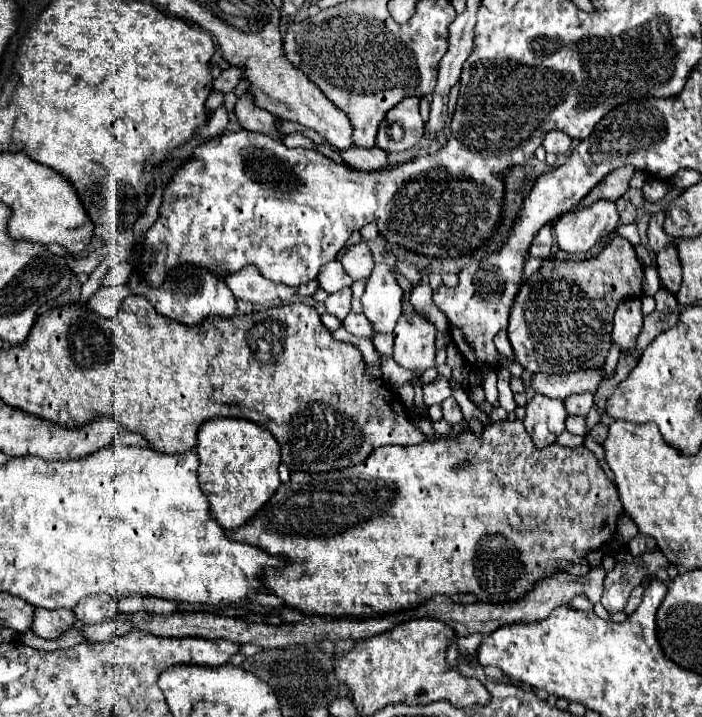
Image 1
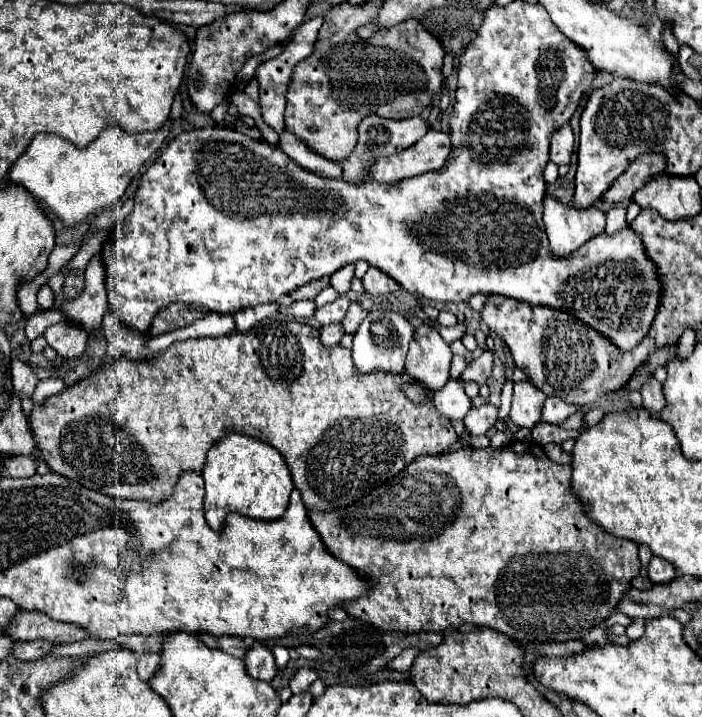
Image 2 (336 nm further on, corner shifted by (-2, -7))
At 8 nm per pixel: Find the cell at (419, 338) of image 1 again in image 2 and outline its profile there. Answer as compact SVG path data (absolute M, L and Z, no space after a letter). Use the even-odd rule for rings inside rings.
M426 323L418 325L406 357L406 373L424 381L432 391L438 391L450 377L450 359L450 345L440 337L440 333Z

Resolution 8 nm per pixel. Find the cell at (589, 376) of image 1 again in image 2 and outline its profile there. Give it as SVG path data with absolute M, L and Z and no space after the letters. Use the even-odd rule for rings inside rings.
M486 403L482 407L474 407L472 411L468 411L468 415L464 417L464 425L466 425L468 433L484 435L498 421L498 409L500 409L498 405Z

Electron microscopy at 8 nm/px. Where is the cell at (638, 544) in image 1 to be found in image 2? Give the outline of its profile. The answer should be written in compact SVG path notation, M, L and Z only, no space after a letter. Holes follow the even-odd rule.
M652 557L650 565L648 565L648 579L652 583L666 583L670 579L674 579L676 569L672 567L672 563L668 563L666 559L660 557Z

